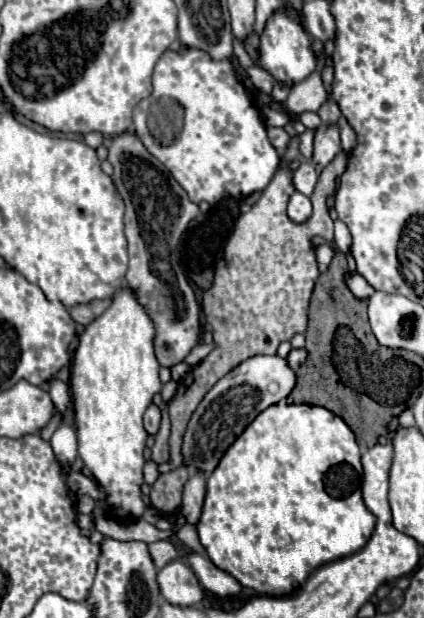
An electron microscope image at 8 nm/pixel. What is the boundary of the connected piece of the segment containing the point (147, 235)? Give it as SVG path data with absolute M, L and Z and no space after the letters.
M122 133L112 139L112 145L108 149L108 161L114 165L114 185L124 199L126 215L126 239L128 239L128 255L130 265L126 273L126 287L130 287L136 295L136 301L144 307L148 313L152 325L154 325L154 353L162 367L174 367L176 363L184 361L184 357L200 343L200 305L196 301L196 295L186 279L184 269L178 261L178 241L184 233L186 225L198 215L198 207L188 199L186 191L172 179L170 171L148 153L148 149L140 143L140 139L134 133Z

